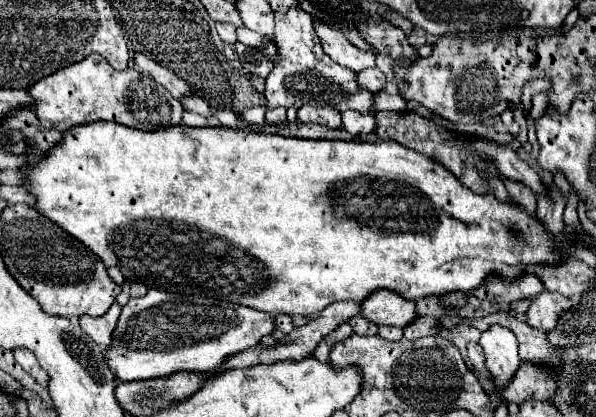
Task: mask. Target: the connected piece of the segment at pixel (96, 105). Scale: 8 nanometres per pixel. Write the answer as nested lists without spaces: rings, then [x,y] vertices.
[[[100,54],[86,56],[84,60],[46,76],[30,88],[34,98],[34,114],[44,128],[68,132],[72,126],[110,120],[138,130],[162,130],[182,124],[182,104],[170,96],[170,92],[156,84],[150,76],[136,70],[114,70]]]

